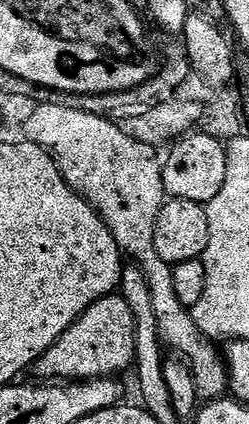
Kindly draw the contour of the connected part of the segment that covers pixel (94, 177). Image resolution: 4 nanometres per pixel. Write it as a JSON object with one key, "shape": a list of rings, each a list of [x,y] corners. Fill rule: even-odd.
{"shape":[[[42,104],[35,108],[24,125],[23,136],[52,156],[52,162],[69,187],[99,213],[120,244],[121,254],[128,256],[129,253],[132,256],[129,258],[146,275],[161,342],[188,362],[197,394],[204,399],[223,398],[230,389],[225,354],[216,350],[217,342],[213,338],[198,331],[190,310],[178,303],[172,266],[154,251],[154,227],[166,200],[164,171],[161,158],[156,158],[157,150],[130,138],[106,118],[74,111],[73,108]]]}

